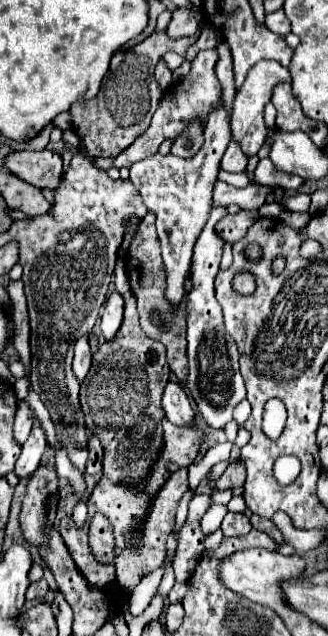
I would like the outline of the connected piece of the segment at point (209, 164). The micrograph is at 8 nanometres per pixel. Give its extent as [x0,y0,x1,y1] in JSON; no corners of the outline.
[130,101,232,309]

